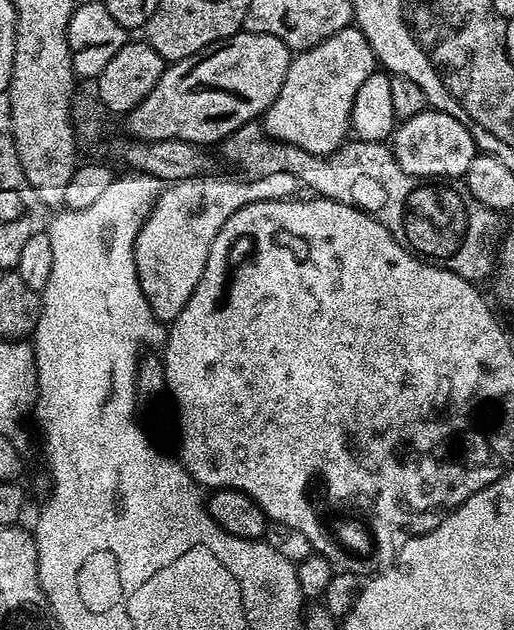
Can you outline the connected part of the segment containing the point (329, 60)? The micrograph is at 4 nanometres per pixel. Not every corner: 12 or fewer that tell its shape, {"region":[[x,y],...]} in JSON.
{"region":[[355,26],[295,53],[262,117],[319,156],[350,136],[377,68]]}

